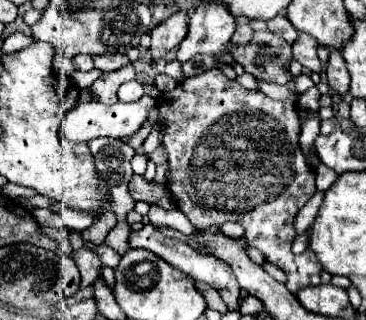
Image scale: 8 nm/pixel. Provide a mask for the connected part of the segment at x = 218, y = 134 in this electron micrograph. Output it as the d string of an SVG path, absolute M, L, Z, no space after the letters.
M211 68L207 72L201 72L193 78L187 78L183 82L179 82L173 90L169 92L161 92L157 98L157 110L159 110L159 122L163 122L163 146L169 154L169 176L167 176L167 188L173 194L173 200L177 204L177 208L191 220L191 224L195 224L199 230L209 230L211 226L221 226L223 222L231 220L231 222L239 222L245 228L243 238L247 240L247 244L251 248L257 248L263 252L263 256L279 266L285 274L287 274L287 288L295 294L295 290L305 288L305 286L319 286L321 284L321 264L315 256L315 252L307 250L307 254L295 255L291 252L291 244L295 240L295 228L293 228L293 218L295 214L305 206L305 202L315 194L315 172L311 170L311 166L307 164L301 148L299 148L299 132L301 132L301 122L299 122L299 112L297 112L297 104L293 100L271 100L261 92L255 90L247 90L243 86L239 86L235 80L229 80L219 68Z

